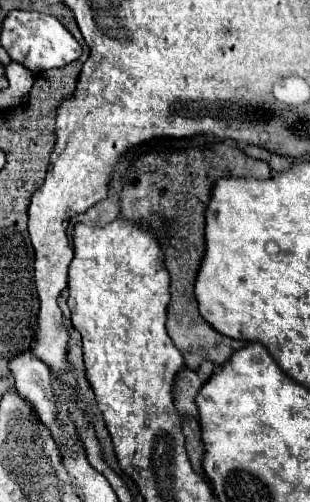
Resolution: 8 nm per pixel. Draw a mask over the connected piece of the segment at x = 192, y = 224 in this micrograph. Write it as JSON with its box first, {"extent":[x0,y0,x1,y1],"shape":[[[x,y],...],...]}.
{"extent":[121,144,271,370],"shape":[[[215,144],[209,150],[161,150],[155,146],[133,162],[131,182],[121,192],[121,214],[147,228],[151,226],[163,246],[165,266],[171,274],[167,332],[177,350],[185,356],[185,364],[191,370],[197,370],[205,360],[221,366],[231,360],[233,352],[245,346],[245,342],[227,338],[209,326],[199,314],[193,294],[195,278],[205,254],[205,208],[211,200],[215,180],[223,176],[267,180],[271,178],[271,170],[265,162],[249,158],[243,150],[231,144]]]}

